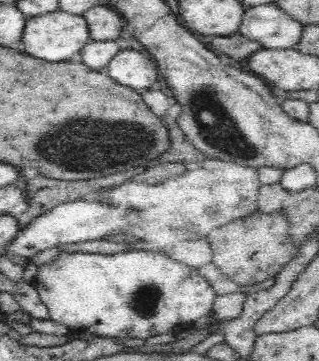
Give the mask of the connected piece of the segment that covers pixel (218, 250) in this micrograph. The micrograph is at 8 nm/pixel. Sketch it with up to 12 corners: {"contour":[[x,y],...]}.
{"contour":[[288,214],[213,229],[211,262],[242,287],[288,267],[301,246]]}

